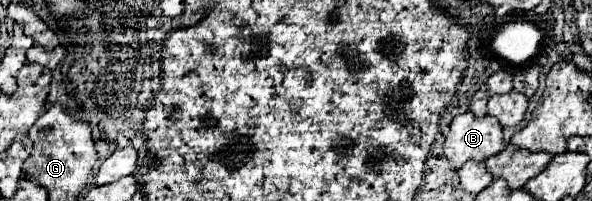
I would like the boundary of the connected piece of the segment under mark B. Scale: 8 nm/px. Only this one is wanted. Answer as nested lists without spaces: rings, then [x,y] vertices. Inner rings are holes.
[[[472,111],[456,115],[444,143],[444,155],[460,169],[466,161],[486,161],[488,157],[504,151],[502,125],[496,117],[476,117]]]

